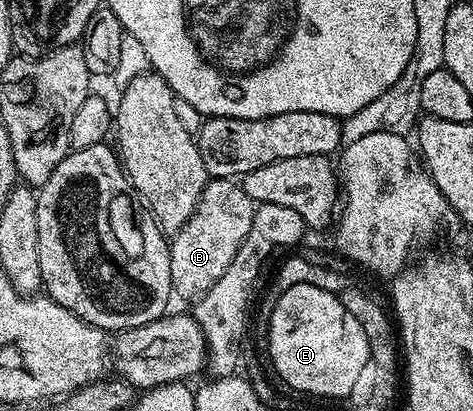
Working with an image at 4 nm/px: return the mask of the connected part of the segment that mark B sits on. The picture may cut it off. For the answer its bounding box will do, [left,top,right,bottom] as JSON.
[170,179,255,298]

